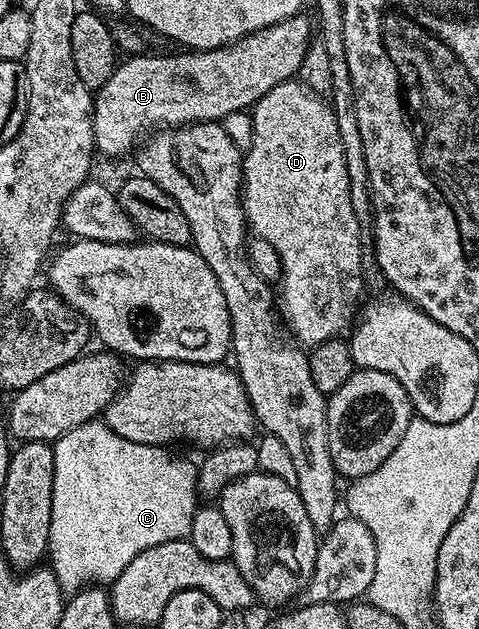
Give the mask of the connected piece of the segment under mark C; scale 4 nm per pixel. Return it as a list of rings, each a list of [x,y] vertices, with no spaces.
[[[99,419],[80,424],[79,427],[65,432],[54,441],[52,446],[55,466],[52,476],[51,527],[48,531],[47,563],[64,594],[72,595],[78,590],[90,586],[92,583],[112,583],[115,578],[122,574],[123,568],[127,567],[127,564],[131,563],[132,559],[137,558],[147,547],[155,547],[159,543],[188,538],[191,529],[191,519],[199,505],[197,465],[194,462],[181,462],[175,459],[171,463],[168,455],[169,451],[164,446],[132,443],[129,439],[124,439],[123,436],[115,434],[107,424]]]

